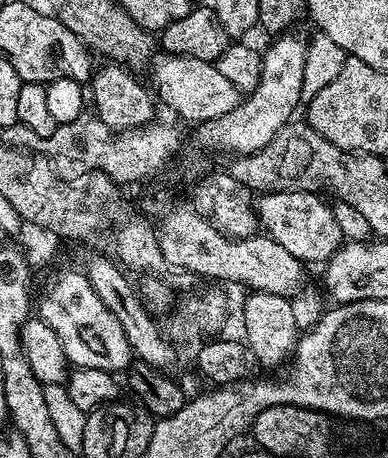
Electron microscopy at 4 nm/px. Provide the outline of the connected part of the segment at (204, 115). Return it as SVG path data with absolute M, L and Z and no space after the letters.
M164 53L153 60L150 66L151 73L150 85L159 104L163 108L165 105L166 108L173 109L184 121L199 123L217 119L238 107L242 100L240 90L230 83L230 79L227 79L222 71L218 71L215 62L179 57L176 53Z

